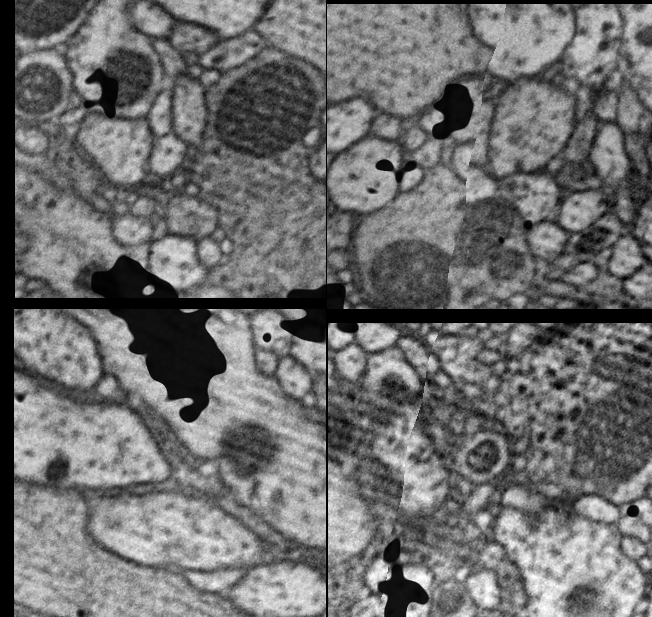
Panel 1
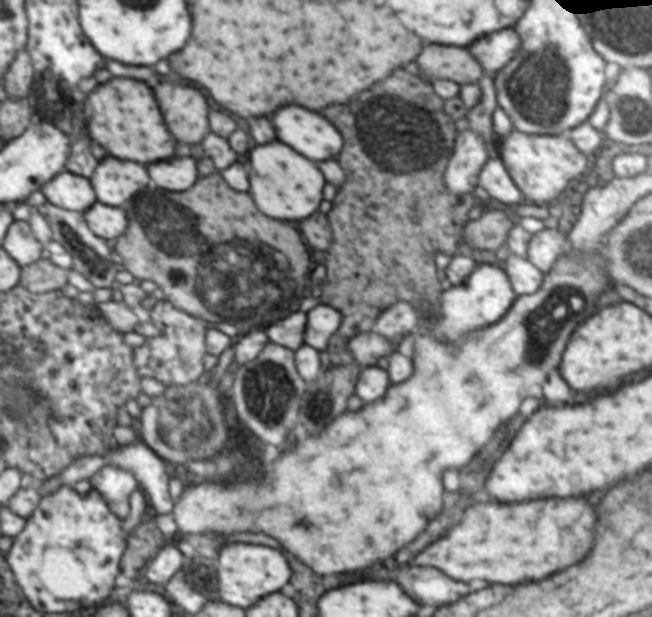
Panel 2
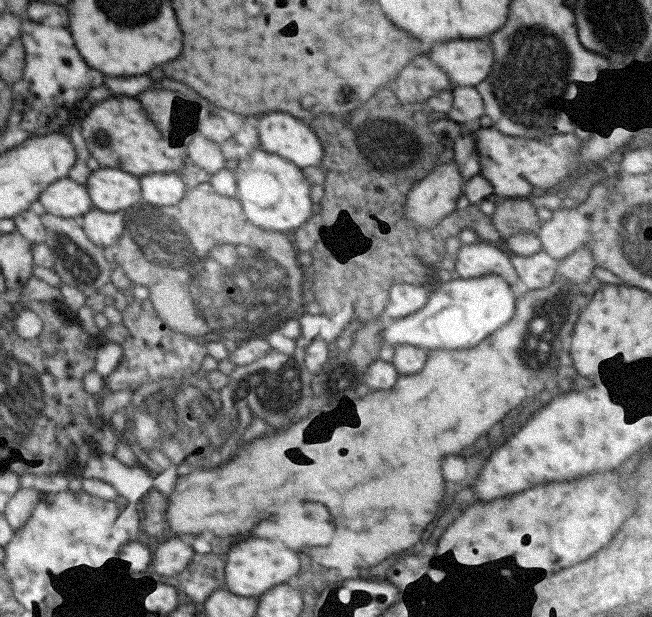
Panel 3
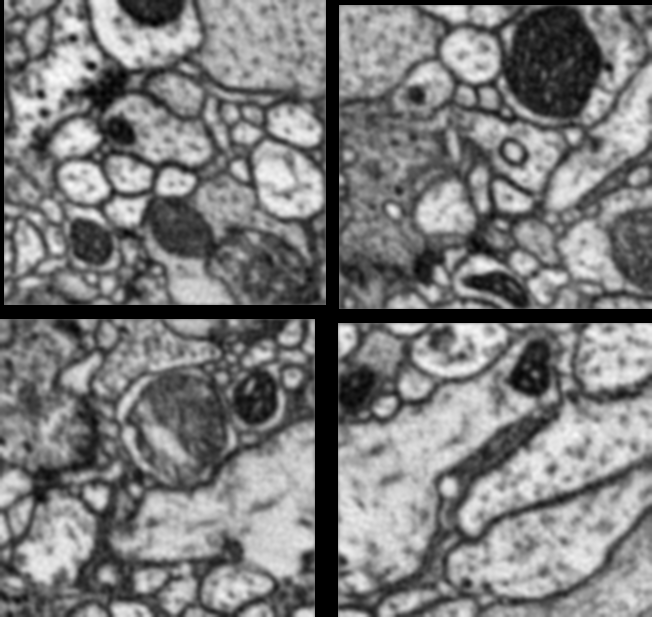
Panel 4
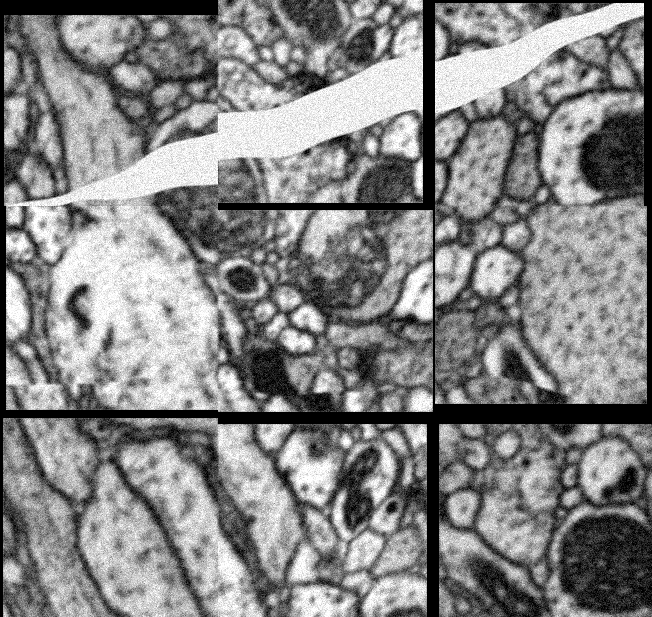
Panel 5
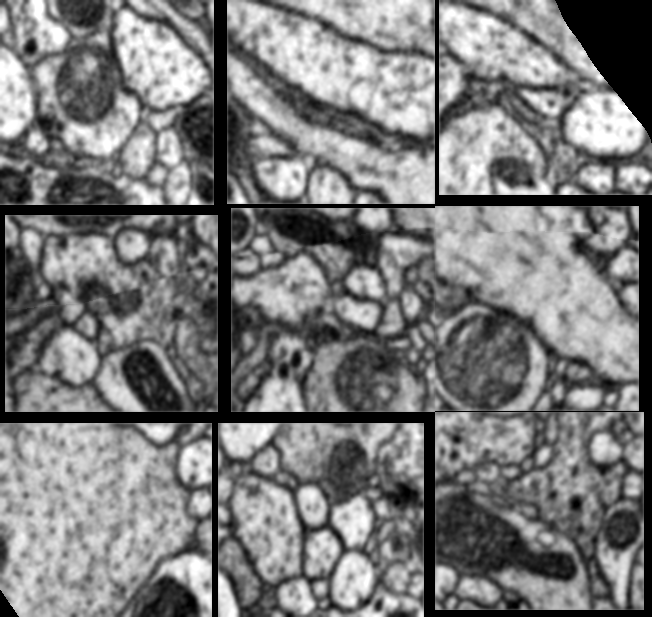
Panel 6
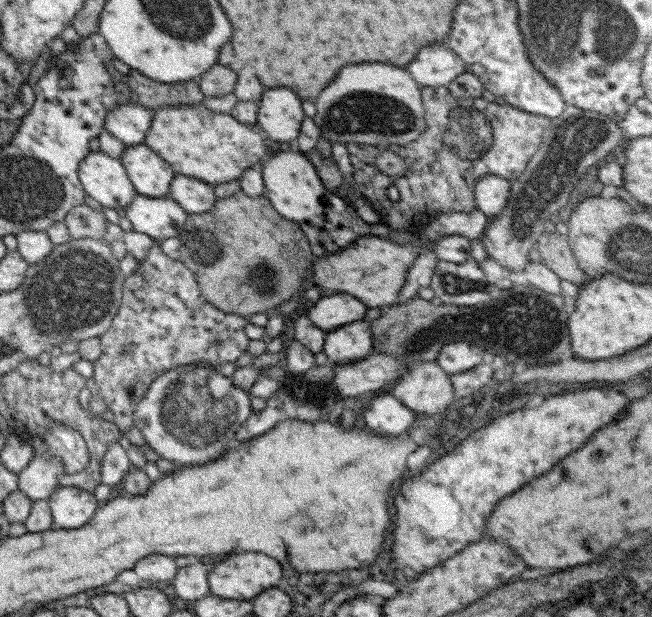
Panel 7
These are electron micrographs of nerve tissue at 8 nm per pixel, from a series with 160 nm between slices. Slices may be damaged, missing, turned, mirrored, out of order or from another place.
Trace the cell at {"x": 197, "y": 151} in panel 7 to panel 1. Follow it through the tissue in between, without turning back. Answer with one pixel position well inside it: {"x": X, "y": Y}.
{"x": 533, "y": 119}

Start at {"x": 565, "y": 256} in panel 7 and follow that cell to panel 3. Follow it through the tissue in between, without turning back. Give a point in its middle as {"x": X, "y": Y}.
{"x": 514, "y": 216}

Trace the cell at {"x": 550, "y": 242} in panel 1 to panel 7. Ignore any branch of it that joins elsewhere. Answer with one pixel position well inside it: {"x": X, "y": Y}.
{"x": 163, "y": 219}

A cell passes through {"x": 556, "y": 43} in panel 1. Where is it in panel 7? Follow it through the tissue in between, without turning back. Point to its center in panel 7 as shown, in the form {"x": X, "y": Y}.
{"x": 162, "y": 19}

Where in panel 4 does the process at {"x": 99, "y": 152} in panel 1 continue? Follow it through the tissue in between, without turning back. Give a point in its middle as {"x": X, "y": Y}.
{"x": 545, "y": 146}

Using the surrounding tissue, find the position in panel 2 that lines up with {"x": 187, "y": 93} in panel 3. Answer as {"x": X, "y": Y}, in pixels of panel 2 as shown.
{"x": 197, "y": 84}

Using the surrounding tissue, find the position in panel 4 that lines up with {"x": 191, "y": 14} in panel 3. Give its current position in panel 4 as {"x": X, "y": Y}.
{"x": 204, "y": 1}

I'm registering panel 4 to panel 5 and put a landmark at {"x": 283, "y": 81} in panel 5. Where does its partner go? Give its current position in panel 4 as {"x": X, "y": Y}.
{"x": 107, "y": 331}

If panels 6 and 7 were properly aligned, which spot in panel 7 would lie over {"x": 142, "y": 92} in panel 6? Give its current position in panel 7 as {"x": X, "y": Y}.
{"x": 598, "y": 290}

